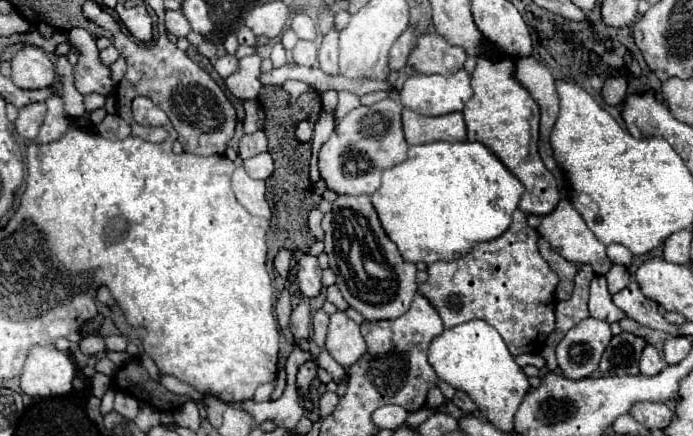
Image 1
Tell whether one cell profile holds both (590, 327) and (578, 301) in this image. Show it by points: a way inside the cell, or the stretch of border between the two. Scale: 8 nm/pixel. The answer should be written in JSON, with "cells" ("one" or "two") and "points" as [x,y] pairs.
{"cells":"two","points":[[558,369],[556,359],[557,344],[561,342],[571,328],[574,328],[581,320],[590,317]]}

